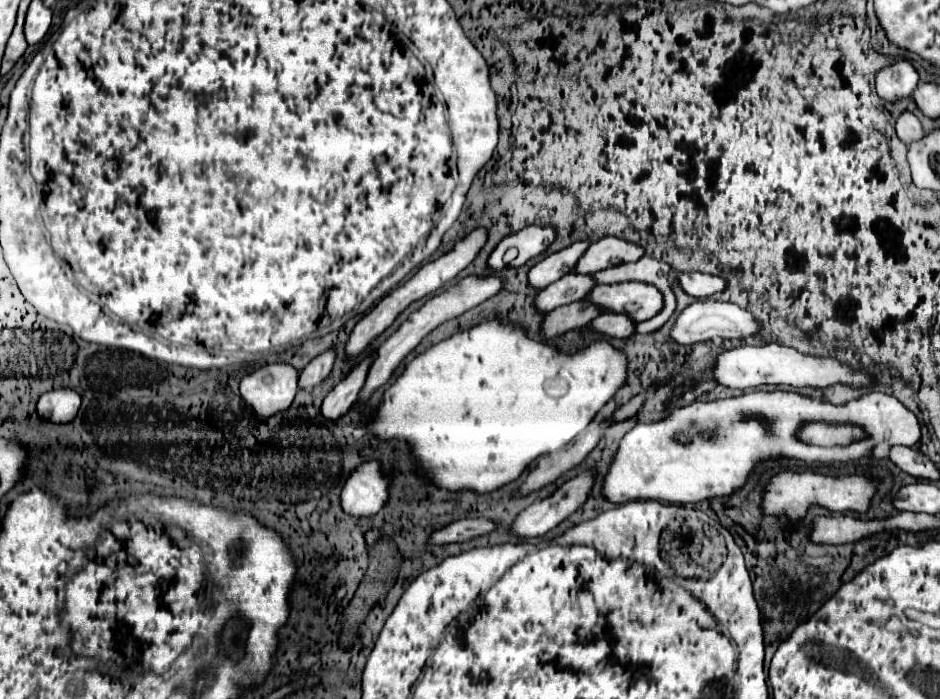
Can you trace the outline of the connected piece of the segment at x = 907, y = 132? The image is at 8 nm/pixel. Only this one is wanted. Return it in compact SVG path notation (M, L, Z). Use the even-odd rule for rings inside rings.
M901 111L895 119L897 135L909 145L913 139L921 139L921 121L911 111Z

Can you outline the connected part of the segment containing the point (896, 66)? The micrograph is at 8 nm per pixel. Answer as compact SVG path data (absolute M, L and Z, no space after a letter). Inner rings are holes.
M899 59L879 69L875 75L877 95L887 101L893 101L897 97L909 97L917 87L917 83L919 83L919 75L907 59Z

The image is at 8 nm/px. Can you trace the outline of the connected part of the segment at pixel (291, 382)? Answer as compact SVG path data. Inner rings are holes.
M269 363L247 373L239 391L245 403L263 417L285 411L297 395L299 373L289 363Z

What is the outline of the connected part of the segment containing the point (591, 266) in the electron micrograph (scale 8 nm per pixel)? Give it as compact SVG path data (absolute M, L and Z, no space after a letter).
M603 237L589 245L589 249L575 265L575 269L581 273L597 273L601 269L619 265L619 263L637 261L643 255L645 255L645 249L641 245L629 243L619 237Z

